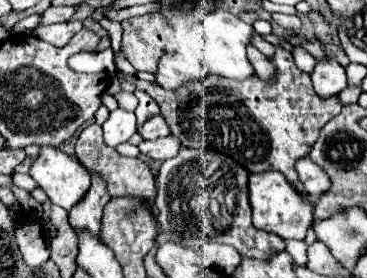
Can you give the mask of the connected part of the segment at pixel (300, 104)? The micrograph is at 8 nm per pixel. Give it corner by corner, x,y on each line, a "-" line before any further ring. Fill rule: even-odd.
276,46
276,56
272,62
278,68
274,84
262,82
258,76
252,76
244,82
210,76
204,82
204,92
198,96
190,92
190,86
172,92
138,78
132,78
132,82
136,88
146,90
158,102
172,134
184,146
212,148
220,154
228,154
248,172
278,170
286,176
298,194
308,198
304,186
300,186
294,164
296,160
310,154
316,142
316,134
326,122
340,114
342,106
338,104
336,96
324,100
314,92
310,76
294,64
290,52

